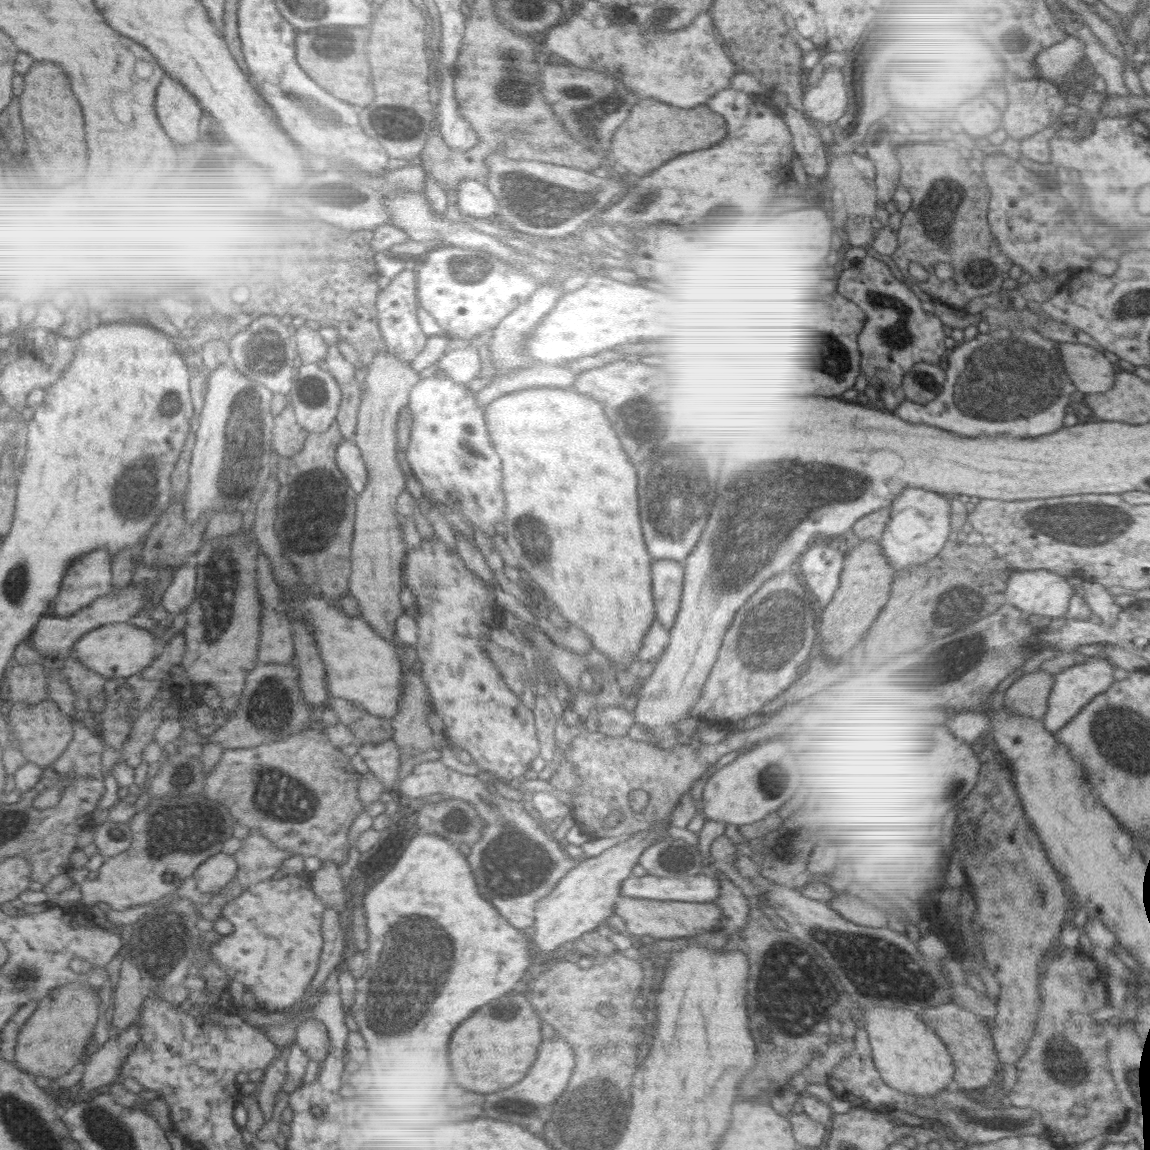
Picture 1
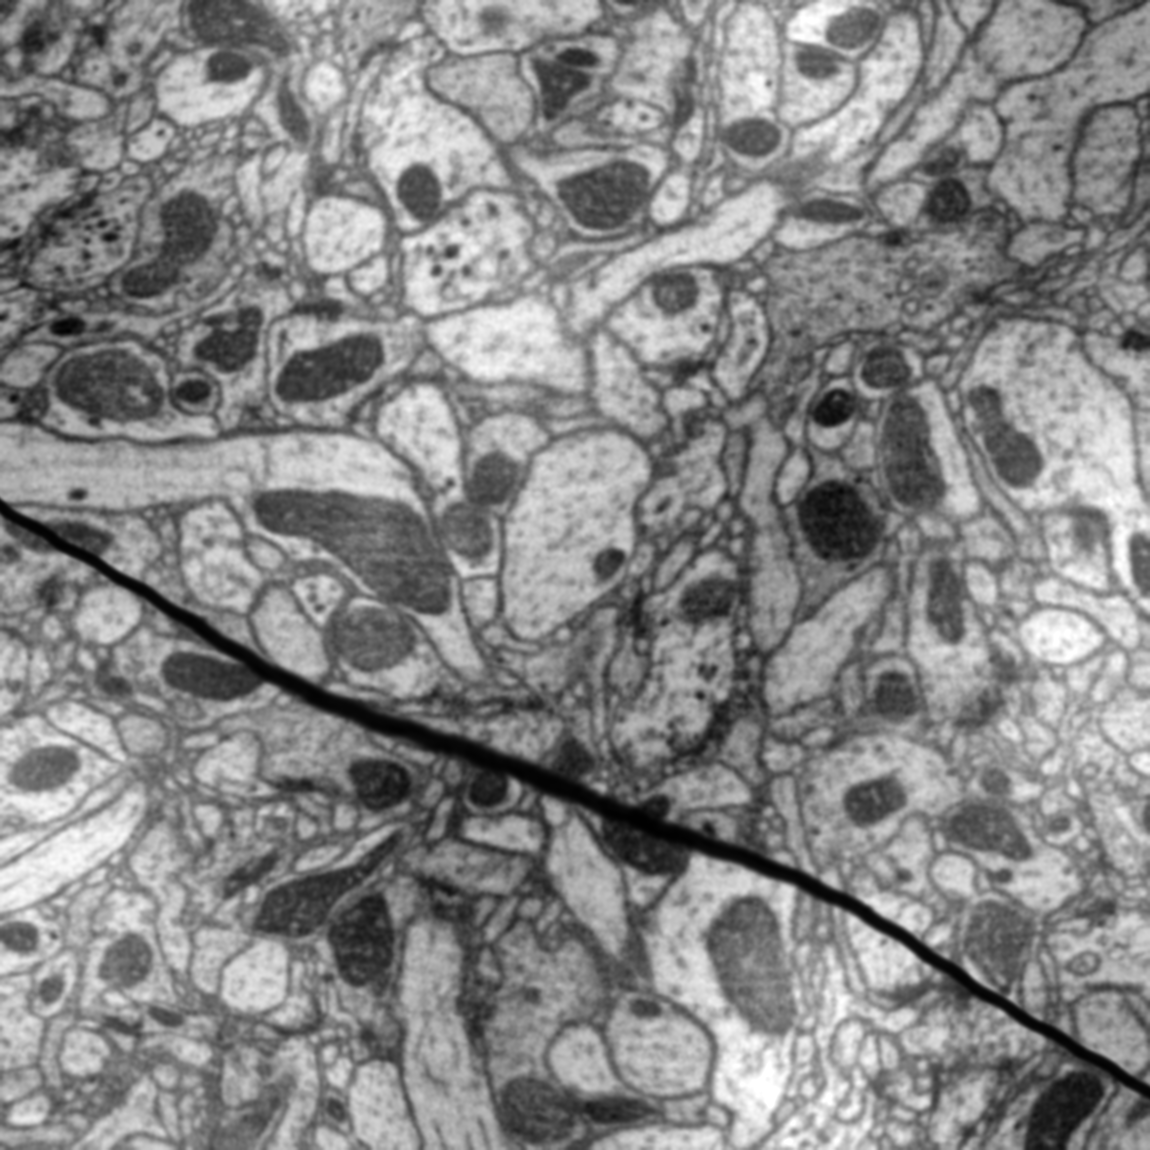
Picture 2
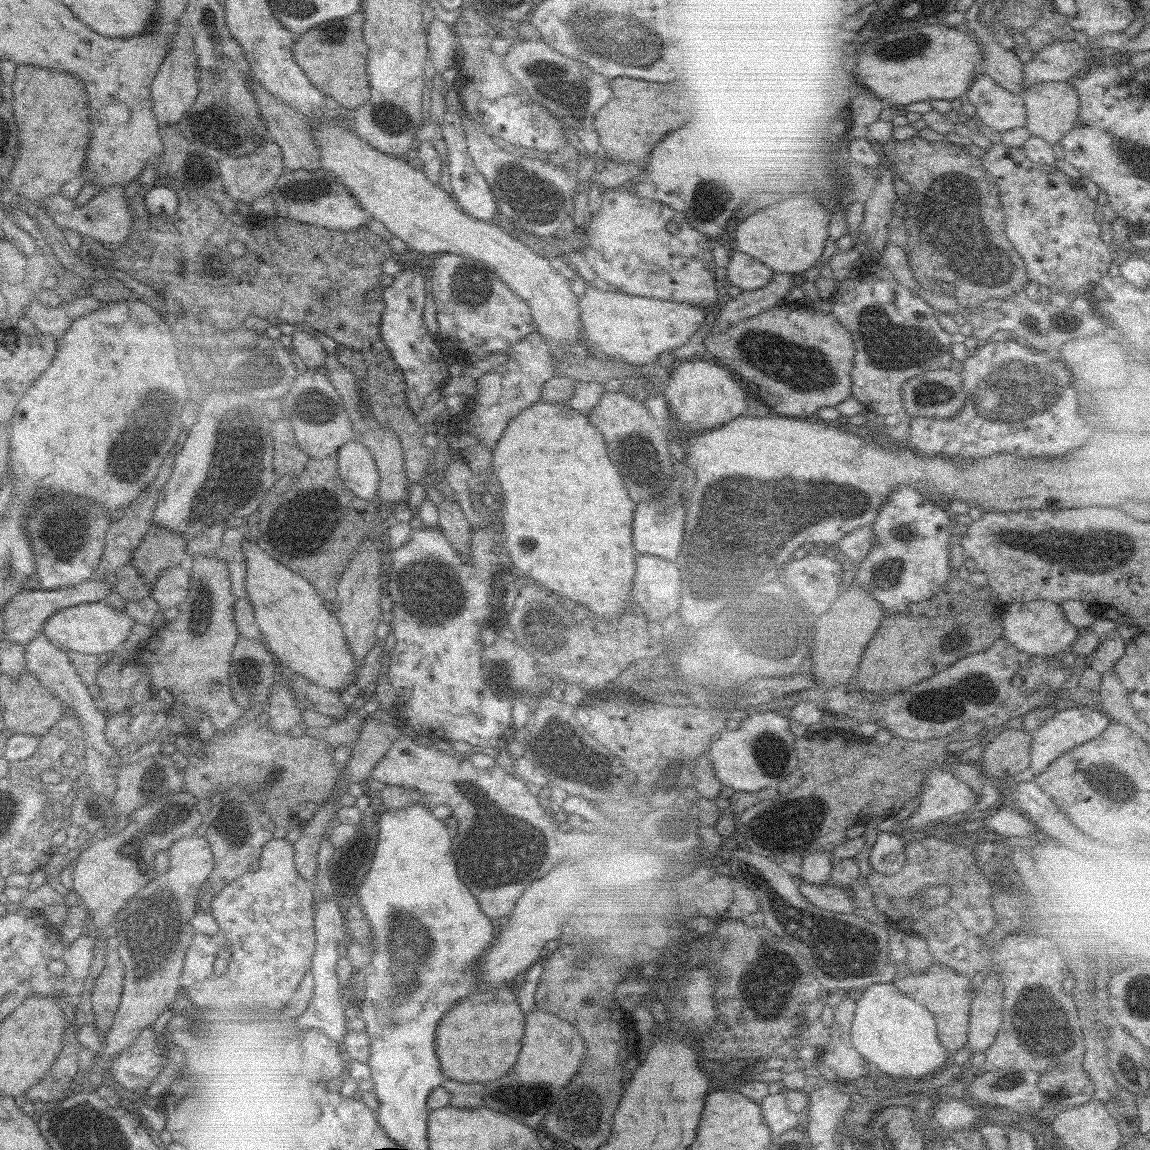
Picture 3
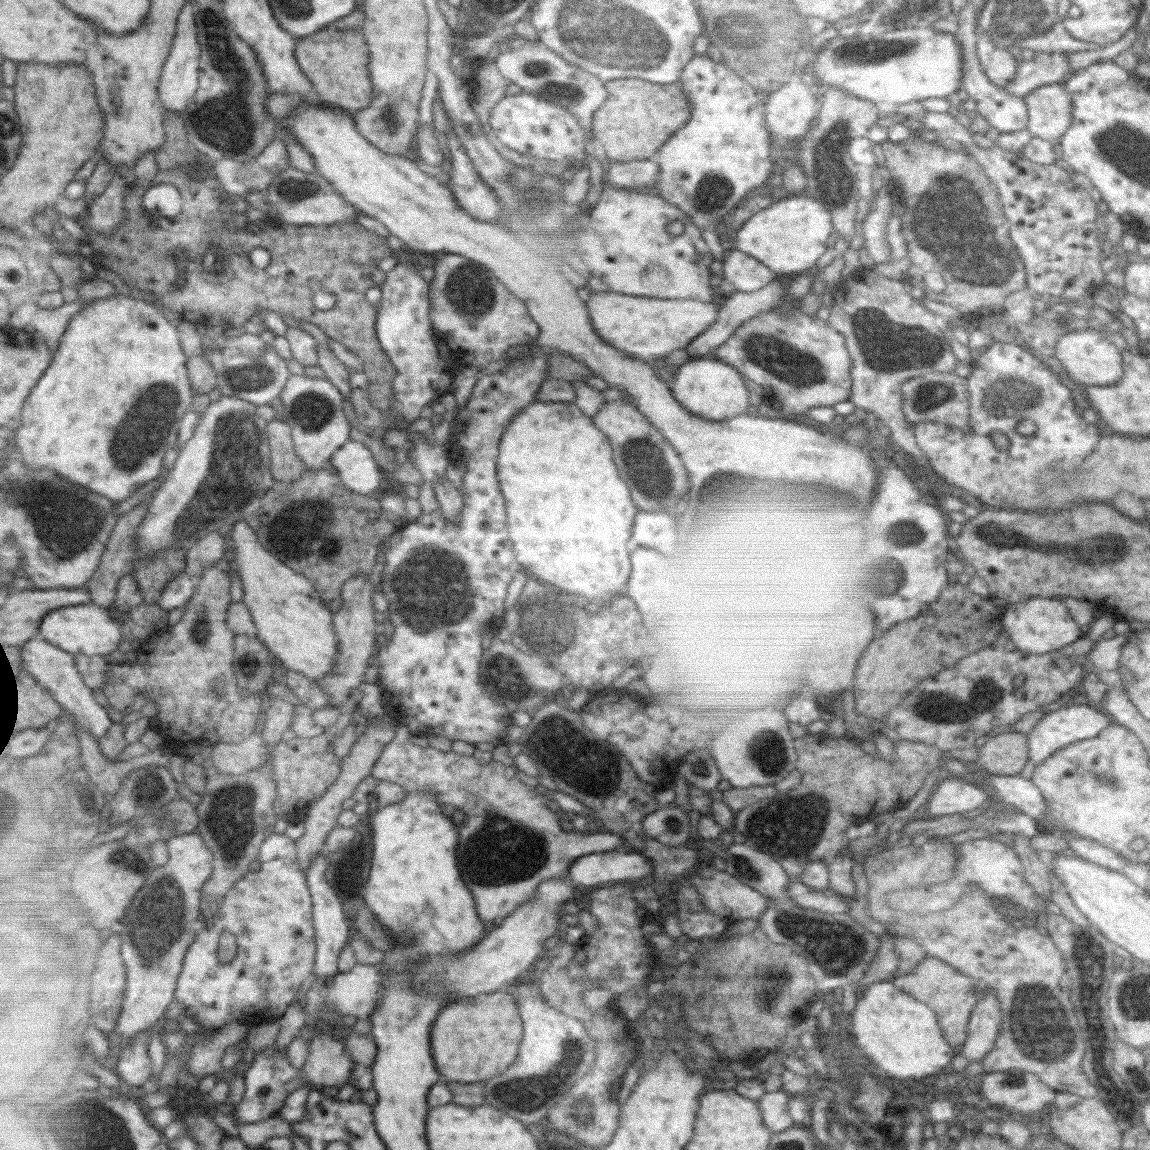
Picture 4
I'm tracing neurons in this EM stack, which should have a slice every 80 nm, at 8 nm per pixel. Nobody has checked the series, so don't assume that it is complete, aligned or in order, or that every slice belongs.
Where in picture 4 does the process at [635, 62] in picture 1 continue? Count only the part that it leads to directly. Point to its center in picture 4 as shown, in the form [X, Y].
[614, 24]

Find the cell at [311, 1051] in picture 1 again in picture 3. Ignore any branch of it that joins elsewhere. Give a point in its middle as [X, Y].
[321, 1062]

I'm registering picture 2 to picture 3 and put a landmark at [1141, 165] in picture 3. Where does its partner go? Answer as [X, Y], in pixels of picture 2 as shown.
[2, 198]

